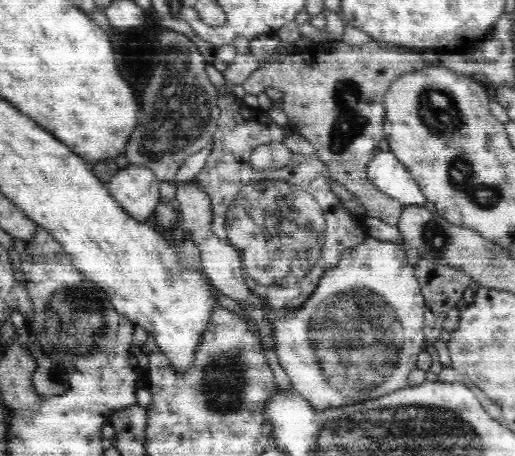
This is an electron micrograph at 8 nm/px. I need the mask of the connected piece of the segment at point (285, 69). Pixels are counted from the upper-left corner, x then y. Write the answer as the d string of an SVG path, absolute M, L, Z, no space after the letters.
M375 40L360 47L336 43L329 53L328 65L310 55L288 56L260 64L261 68L250 73L242 86L245 93L256 96L268 87L279 89L283 93L283 111L287 119L297 124L298 133L314 145L317 157L325 163L331 179L347 188L364 205L366 215L396 226L404 204L378 192L365 181L363 171L372 161L378 143L384 139L386 91L398 77L427 68L428 63L416 51L383 47Z

